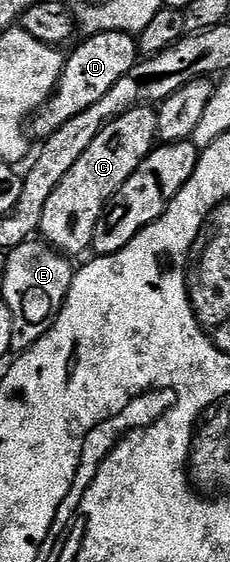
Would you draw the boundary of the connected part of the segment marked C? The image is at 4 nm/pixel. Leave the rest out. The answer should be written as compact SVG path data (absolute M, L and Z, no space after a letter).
M150 105L133 107L105 123L100 133L96 133L92 145L80 153L80 161L76 161L76 165L64 173L56 189L52 189L52 195L40 213L38 231L41 238L67 257L75 257L81 251L89 252L96 221L106 202L118 192L124 181L128 181L128 177L132 177L132 173L136 173L144 157L154 150L157 139L158 112Z

